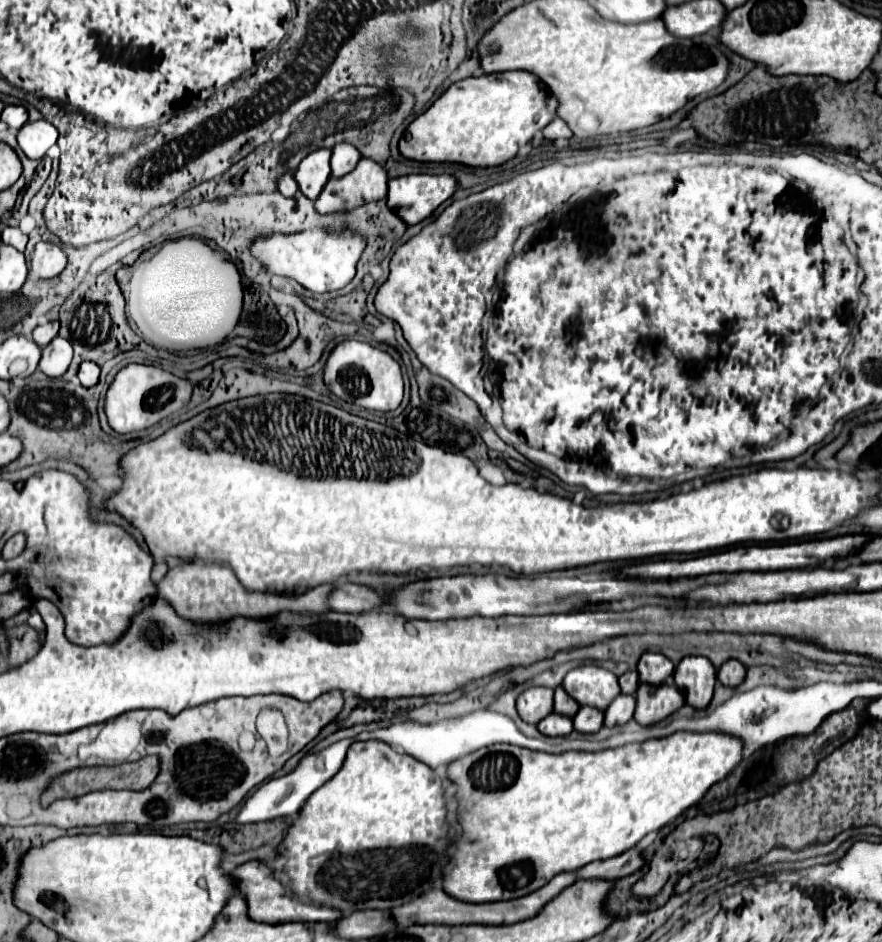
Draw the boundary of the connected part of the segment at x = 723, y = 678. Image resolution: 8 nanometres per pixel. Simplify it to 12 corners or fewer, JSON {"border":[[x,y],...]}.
{"border":[[726,661],[718,669],[718,681],[738,687],[746,667],[738,661]]}

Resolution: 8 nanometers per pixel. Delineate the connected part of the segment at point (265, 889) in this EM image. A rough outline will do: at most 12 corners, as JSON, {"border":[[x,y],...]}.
{"border":[[258,861],[238,865],[250,919],[266,923],[340,919],[340,911],[284,895]]}

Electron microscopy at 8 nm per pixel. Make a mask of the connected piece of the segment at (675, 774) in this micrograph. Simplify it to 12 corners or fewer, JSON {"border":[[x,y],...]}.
{"border":[[722,733],[450,763],[442,887],[518,899],[622,855],[742,759]]}

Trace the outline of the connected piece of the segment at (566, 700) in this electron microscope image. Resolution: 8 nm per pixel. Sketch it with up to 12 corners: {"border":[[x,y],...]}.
{"border":[[562,687],[554,693],[554,711],[574,717],[580,705]]}

